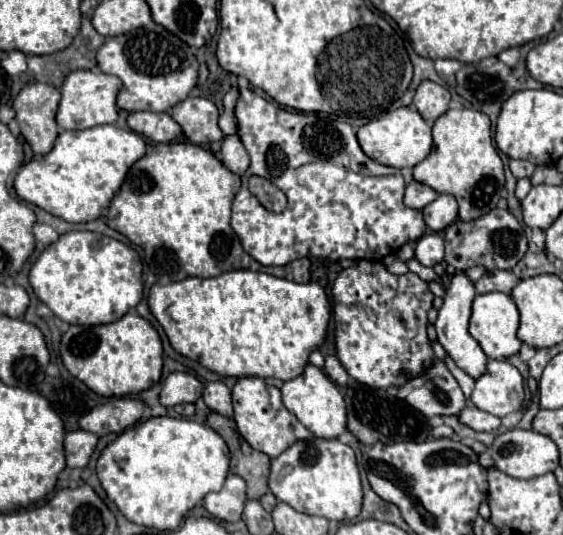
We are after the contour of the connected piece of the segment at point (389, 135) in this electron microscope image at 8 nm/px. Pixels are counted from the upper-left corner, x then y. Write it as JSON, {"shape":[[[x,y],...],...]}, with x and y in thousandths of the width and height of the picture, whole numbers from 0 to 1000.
{"shape":[[[732,198],[707,202],[696,209],[686,209],[682,217],[654,228],[636,243],[636,262],[650,292],[668,299],[682,310],[700,314],[735,314],[742,303],[750,303],[764,280],[767,280],[767,239],[750,224],[746,209]]]}

